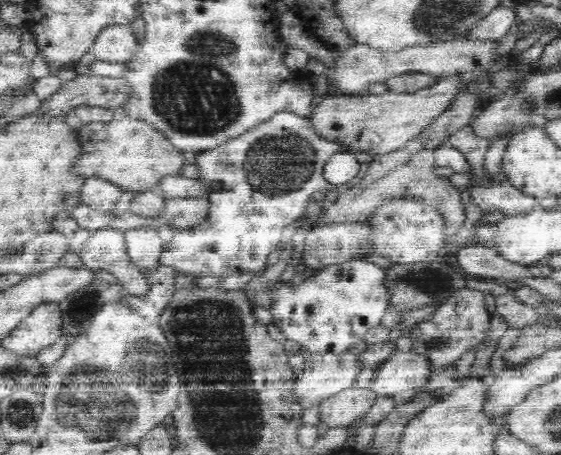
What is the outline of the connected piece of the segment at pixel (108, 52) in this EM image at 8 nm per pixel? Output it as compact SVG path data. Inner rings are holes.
M112 25L106 27L91 47L91 53L98 60L128 62L141 50L134 36L132 25Z

